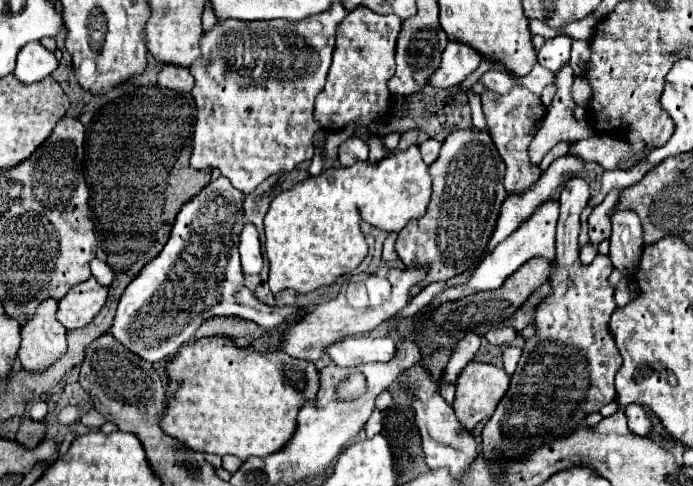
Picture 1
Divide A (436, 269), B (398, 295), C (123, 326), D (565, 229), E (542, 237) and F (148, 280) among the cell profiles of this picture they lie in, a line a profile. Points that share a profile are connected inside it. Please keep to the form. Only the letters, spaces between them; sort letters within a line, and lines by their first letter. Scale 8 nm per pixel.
A
B
C F
D
E

